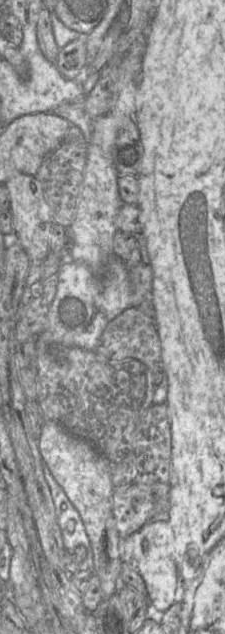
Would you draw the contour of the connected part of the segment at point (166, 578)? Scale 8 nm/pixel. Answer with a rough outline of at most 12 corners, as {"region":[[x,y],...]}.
{"region":[[168,521],[122,539],[121,560],[143,578],[152,614],[182,585]]}

